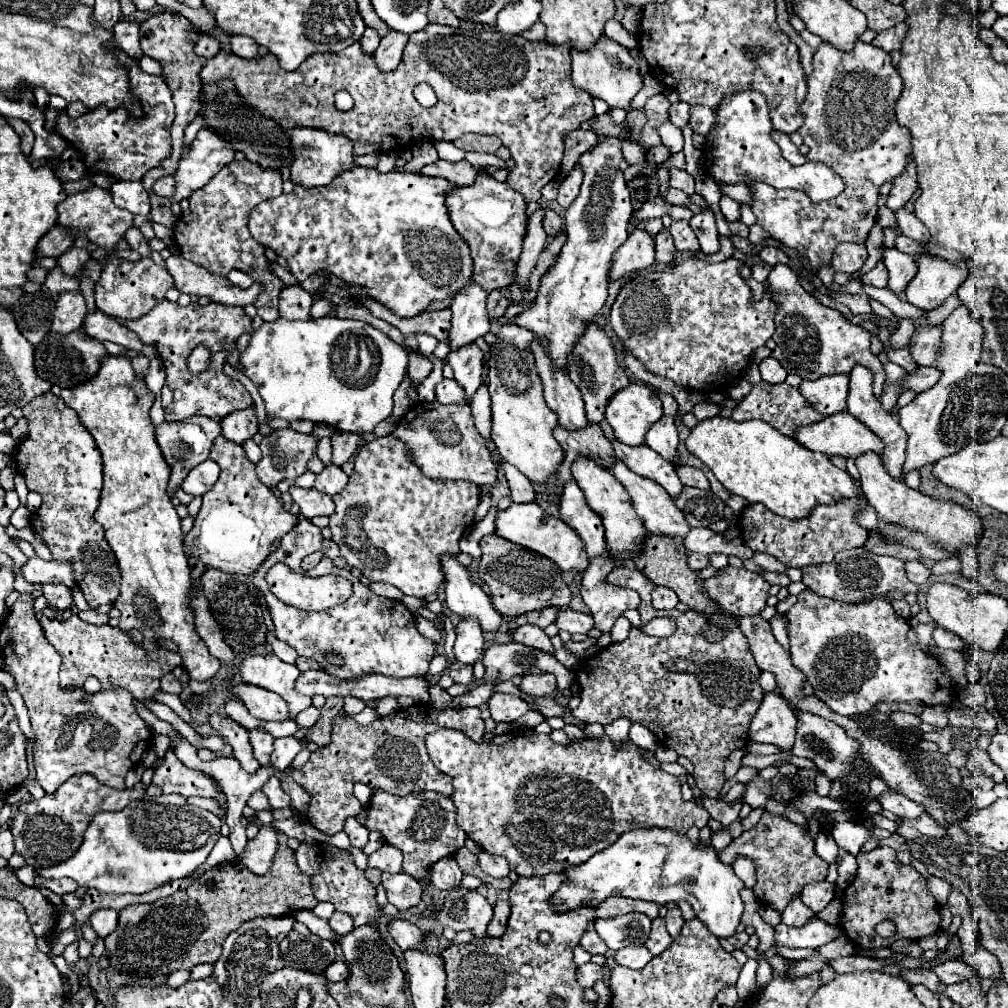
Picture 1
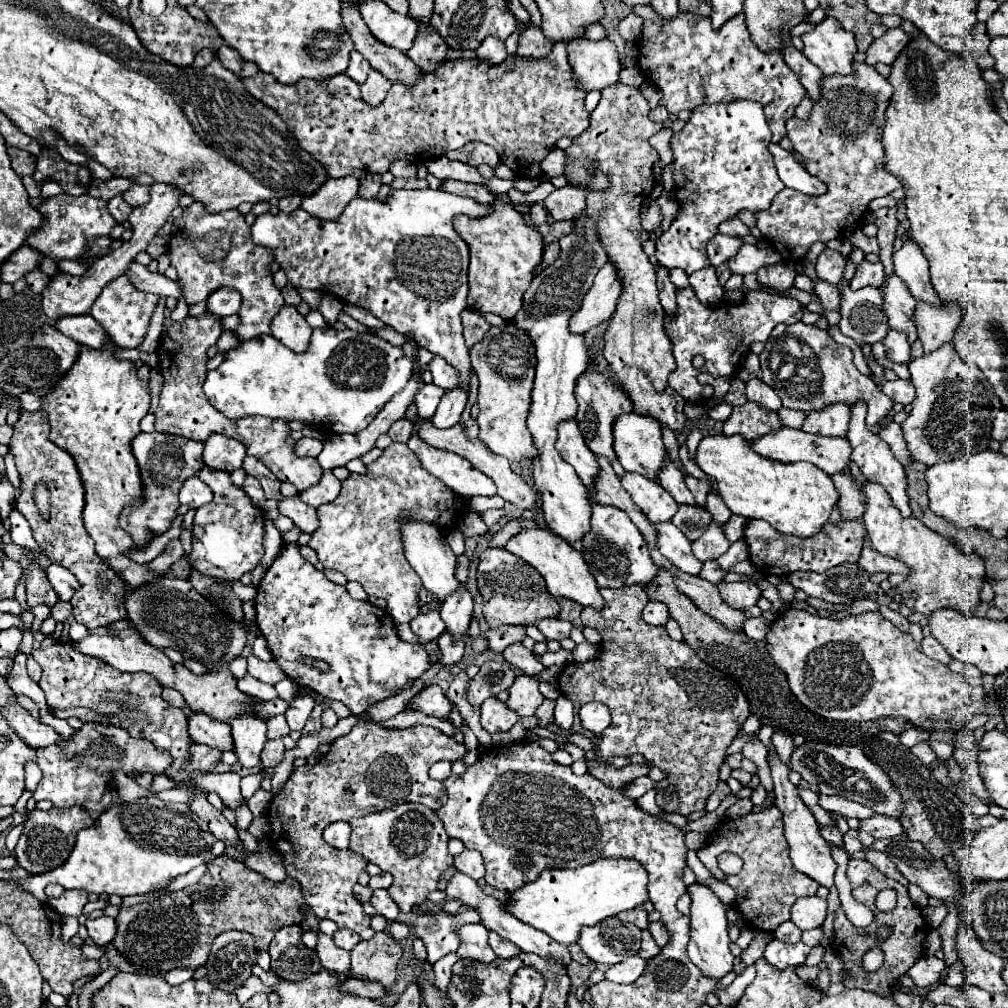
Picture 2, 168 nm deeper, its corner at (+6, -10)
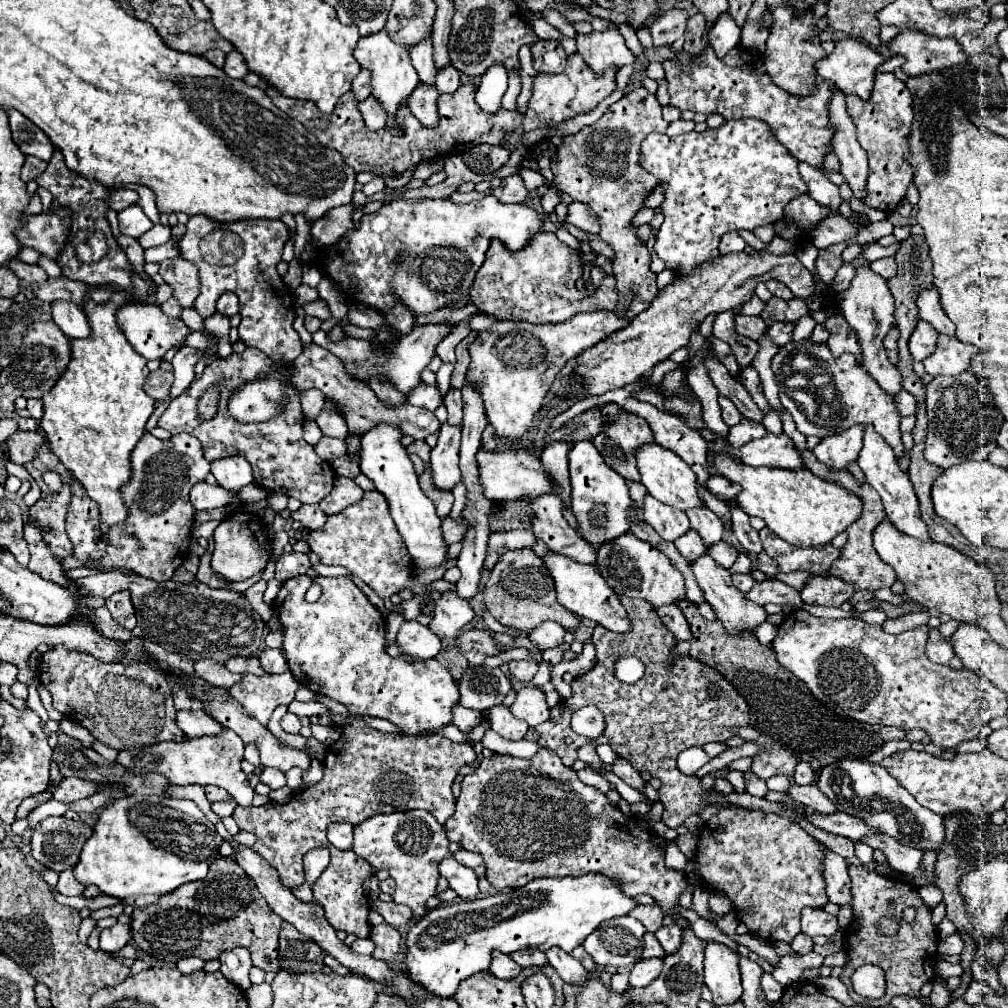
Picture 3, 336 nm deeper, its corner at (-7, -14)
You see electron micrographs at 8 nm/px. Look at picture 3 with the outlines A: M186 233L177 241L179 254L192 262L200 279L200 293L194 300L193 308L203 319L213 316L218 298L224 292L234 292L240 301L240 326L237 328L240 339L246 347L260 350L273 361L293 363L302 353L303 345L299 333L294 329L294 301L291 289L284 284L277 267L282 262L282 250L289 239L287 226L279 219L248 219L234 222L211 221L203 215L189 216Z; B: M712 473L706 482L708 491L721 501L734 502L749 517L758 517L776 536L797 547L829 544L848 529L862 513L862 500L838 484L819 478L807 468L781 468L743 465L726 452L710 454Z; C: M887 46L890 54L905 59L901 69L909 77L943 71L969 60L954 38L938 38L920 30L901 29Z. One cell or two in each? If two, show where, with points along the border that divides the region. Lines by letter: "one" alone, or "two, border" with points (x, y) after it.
A: one
B: two, border (712, 472), (714, 471), (727, 477), (741, 488), (732, 498), (733, 501)
C: one

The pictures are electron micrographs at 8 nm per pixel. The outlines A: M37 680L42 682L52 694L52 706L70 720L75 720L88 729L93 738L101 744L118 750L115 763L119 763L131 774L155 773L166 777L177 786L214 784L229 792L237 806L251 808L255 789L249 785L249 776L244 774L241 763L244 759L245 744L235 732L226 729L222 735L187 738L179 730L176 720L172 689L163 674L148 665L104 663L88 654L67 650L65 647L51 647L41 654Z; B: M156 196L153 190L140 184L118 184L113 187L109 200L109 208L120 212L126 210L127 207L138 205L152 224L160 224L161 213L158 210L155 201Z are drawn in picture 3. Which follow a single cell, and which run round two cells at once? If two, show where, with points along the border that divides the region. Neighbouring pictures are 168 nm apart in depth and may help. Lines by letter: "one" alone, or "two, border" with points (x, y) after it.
A: two, border (187, 738), (180, 742), (160, 741), (143, 747), (121, 749), (119, 751)
B: two, border (113, 189), (132, 188), (138, 194), (137, 204)

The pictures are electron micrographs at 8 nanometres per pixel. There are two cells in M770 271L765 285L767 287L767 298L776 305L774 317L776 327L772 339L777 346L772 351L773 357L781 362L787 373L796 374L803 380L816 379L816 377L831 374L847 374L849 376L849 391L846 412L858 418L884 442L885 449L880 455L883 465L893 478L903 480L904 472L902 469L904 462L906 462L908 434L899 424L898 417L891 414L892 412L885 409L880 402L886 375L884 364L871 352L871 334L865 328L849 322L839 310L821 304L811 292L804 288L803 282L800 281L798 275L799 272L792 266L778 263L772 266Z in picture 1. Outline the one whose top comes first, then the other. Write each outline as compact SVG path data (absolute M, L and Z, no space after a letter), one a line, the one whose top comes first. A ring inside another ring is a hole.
M775 264L772 266L768 274L766 282L767 298L775 303L775 332L772 339L776 342L777 346L772 351L774 358L781 362L783 368L787 373L793 373L800 376L801 379L816 379L816 377L831 375L831 374L849 374L855 365L865 366L873 372L873 392L880 398L883 390L883 383L885 382L886 375L884 364L879 358L871 352L871 334L865 328L853 324L845 318L844 314L833 308L824 306L804 288L803 282L800 281L798 271L792 266L787 264Z
M855 365L852 368L849 376L849 391L847 395L847 409L846 412L858 418L860 422L863 422L865 426L868 426L875 435L877 435L882 442L885 444L885 449L883 449L880 455L883 465L885 465L886 471L893 476L893 478L898 480L903 480L904 472L903 466L906 462L906 448L908 434L903 430L902 426L899 424L897 416L891 414L888 409L885 409L880 402L880 398L873 392L873 372L865 366Z

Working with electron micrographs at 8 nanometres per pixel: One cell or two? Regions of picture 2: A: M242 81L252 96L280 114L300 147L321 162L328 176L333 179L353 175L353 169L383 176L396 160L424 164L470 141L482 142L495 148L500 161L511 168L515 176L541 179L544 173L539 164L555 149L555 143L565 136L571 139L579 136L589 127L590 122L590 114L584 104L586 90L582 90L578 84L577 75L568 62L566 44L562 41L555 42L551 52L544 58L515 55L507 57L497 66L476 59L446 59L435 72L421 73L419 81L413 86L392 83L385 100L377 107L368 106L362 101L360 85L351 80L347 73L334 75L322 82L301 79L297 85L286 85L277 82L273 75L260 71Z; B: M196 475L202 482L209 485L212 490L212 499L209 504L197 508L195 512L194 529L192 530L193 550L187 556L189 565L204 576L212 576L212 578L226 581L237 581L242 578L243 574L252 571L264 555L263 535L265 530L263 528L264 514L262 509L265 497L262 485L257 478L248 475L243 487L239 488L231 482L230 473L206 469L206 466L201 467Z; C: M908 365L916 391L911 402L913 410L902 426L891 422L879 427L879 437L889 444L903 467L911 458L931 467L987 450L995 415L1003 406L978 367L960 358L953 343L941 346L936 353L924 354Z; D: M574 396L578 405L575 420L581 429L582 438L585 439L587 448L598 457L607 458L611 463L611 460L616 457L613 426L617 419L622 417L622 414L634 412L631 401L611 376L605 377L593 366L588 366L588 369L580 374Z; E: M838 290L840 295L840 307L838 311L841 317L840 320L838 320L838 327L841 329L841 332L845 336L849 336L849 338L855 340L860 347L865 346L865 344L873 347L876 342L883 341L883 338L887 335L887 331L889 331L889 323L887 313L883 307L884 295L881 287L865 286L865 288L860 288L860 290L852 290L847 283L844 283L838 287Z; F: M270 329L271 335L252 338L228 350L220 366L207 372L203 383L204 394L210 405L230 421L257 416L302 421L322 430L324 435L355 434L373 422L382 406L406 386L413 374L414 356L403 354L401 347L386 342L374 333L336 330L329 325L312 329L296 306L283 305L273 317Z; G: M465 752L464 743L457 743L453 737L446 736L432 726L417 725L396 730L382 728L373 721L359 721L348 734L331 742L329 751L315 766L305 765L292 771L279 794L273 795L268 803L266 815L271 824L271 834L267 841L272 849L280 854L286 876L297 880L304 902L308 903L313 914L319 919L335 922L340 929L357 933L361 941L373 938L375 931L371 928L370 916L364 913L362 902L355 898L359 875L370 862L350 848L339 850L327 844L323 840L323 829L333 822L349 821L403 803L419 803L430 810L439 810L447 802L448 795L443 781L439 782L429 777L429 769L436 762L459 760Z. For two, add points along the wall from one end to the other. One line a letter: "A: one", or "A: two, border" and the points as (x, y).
A: one
B: two, border (242, 488), (251, 502), (261, 509)
C: two, border (902, 426), (902, 435), (906, 449), (911, 457)
D: one
E: one
F: two, border (312, 329), (307, 348), (301, 353), (294, 352), (271, 335)
G: one

